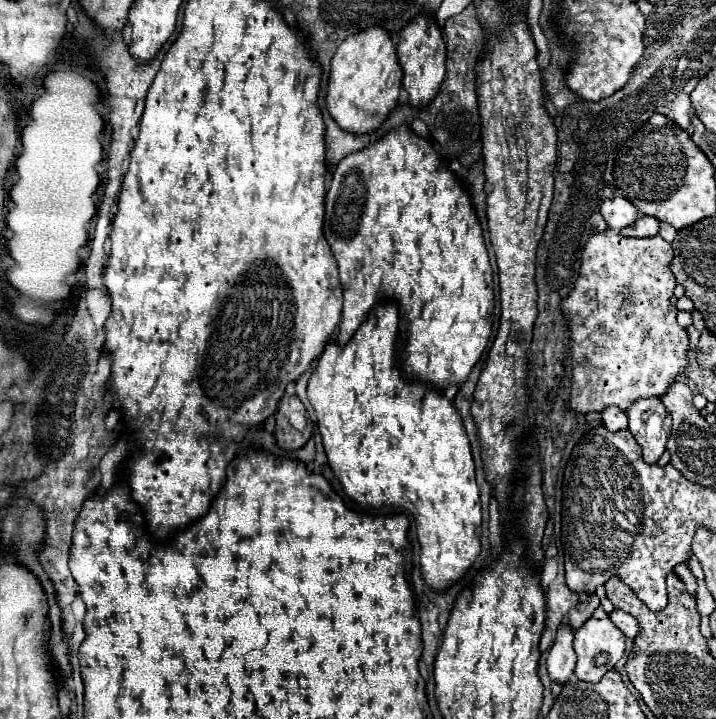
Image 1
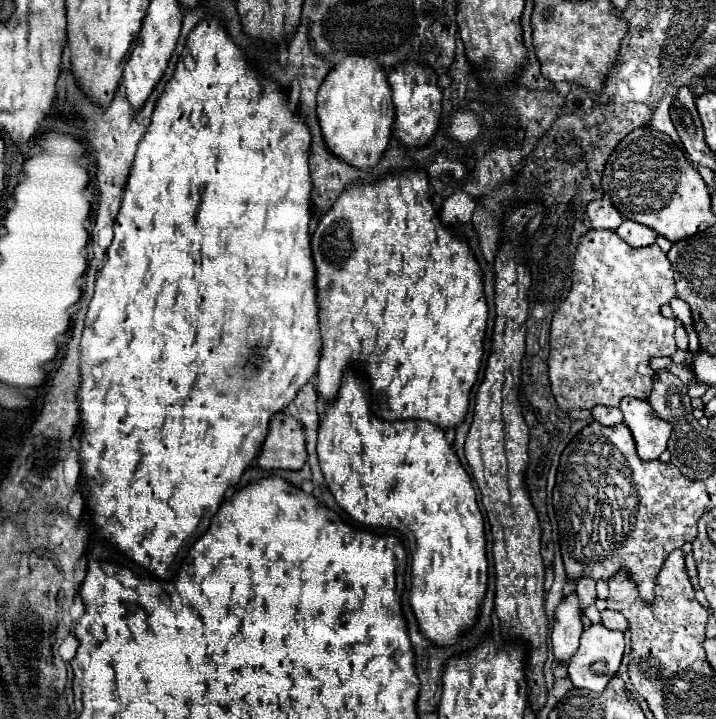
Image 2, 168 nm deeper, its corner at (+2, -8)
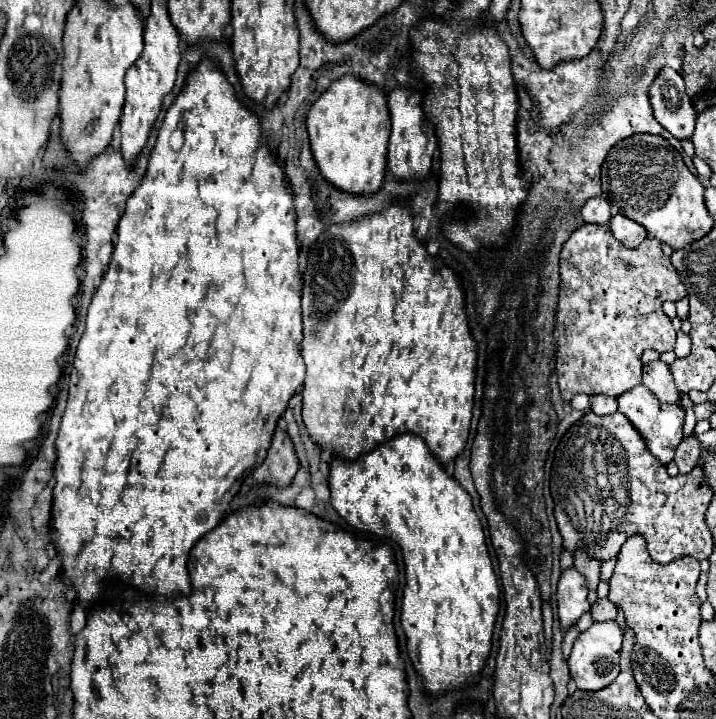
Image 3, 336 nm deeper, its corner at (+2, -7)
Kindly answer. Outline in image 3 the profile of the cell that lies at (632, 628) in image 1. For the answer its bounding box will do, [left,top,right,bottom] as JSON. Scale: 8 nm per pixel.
[590,599,618,621]

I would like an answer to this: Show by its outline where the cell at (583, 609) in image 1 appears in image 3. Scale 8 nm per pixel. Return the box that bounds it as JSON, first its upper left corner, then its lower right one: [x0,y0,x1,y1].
[574,551,600,591]

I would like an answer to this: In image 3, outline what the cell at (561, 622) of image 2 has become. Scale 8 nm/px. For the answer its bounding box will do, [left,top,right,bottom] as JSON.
[558,567,590,631]

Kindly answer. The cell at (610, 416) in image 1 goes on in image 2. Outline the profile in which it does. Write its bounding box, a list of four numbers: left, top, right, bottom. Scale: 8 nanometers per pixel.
[592,406,622,426]

